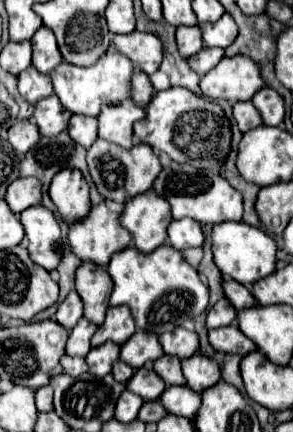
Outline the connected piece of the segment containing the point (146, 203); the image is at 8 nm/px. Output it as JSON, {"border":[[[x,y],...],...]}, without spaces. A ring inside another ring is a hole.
{"border":[[[144,192],[126,202],[120,224],[132,234],[134,248],[140,252],[152,252],[166,240],[166,226],[170,224],[170,208],[166,200],[154,196],[154,192]]]}

